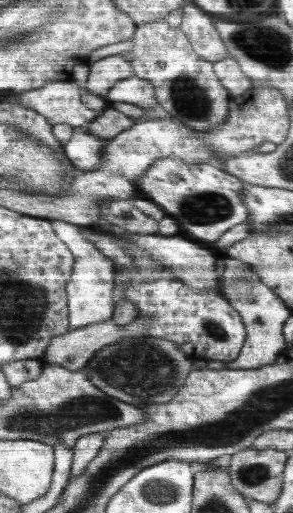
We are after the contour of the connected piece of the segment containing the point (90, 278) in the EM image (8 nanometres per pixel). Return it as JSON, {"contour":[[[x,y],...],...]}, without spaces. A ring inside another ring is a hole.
{"contour":[[[59,220],[52,221],[54,232],[65,242],[69,250],[76,257],[73,266],[72,277],[66,286],[68,292],[69,325],[71,329],[78,329],[96,323],[102,323],[102,311],[104,315],[114,309],[115,299],[112,299],[112,282],[115,281],[115,269],[113,261],[98,251],[90,241],[86,241],[83,227]]]}

